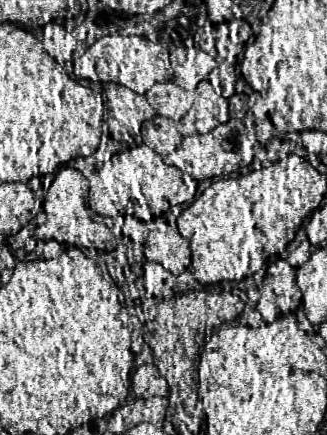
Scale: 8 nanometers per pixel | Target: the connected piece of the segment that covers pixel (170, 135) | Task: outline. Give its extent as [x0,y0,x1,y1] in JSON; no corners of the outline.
[142,116,182,156]

